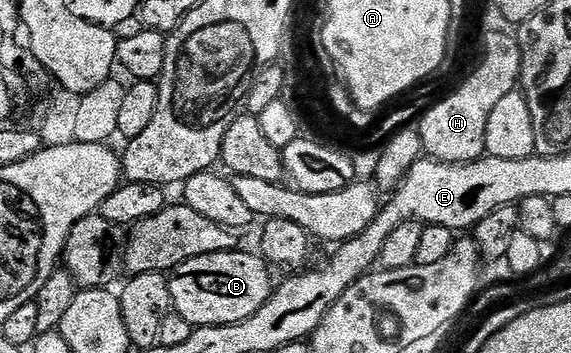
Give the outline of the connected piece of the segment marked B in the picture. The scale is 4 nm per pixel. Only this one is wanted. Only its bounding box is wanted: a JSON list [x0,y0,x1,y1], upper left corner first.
[169,252,272,325]

